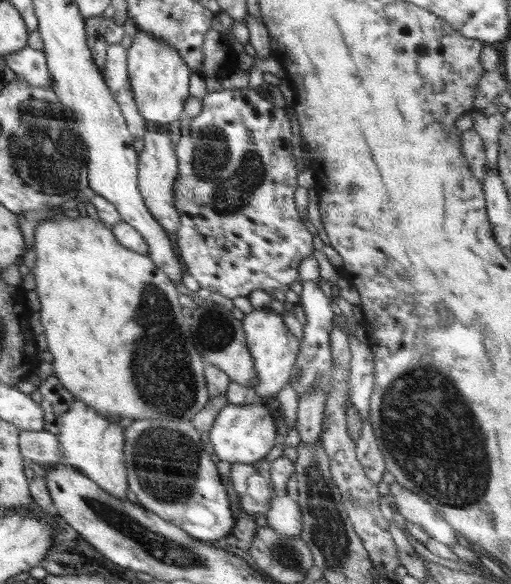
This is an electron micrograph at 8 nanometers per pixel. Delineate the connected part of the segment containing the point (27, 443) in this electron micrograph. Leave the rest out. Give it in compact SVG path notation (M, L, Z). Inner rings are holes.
M20 431L19 448L23 458L44 468L65 462L58 438L47 431Z

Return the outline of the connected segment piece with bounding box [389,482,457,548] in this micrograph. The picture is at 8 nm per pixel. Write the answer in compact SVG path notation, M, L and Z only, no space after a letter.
M396 482L390 484L389 498L406 521L418 524L436 542L442 542L450 548L457 543L457 531L429 502L420 499Z

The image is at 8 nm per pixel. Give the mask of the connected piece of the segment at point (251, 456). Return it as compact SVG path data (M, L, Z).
M258 400L248 406L228 403L221 409L208 434L210 435L209 449L220 461L250 464L264 459L270 453L280 433L270 410Z

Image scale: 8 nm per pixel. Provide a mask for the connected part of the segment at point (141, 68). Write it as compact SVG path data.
M138 29L134 35L132 45L127 49L127 68L134 102L139 113L148 122L156 122L158 125L167 127L170 122L179 120L184 116L184 102L186 102L186 98L189 96L189 81L193 73L181 59L181 56L175 48L172 48L161 38L156 38Z

